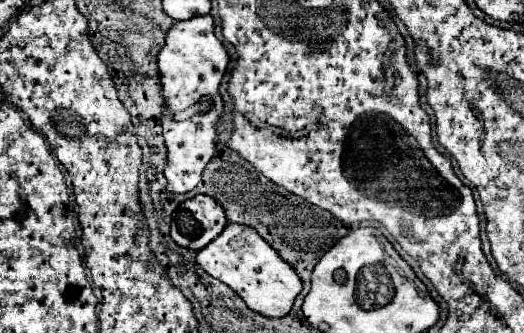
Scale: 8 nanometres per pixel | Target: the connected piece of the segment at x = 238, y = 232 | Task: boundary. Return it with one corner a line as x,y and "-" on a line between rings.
232,225
218,235
212,243
196,253
196,263
210,277
226,283
234,293
238,293
248,309
264,317
284,317
292,309
296,295
302,291
302,281
296,271
282,261
276,251
260,237
254,229
244,225

